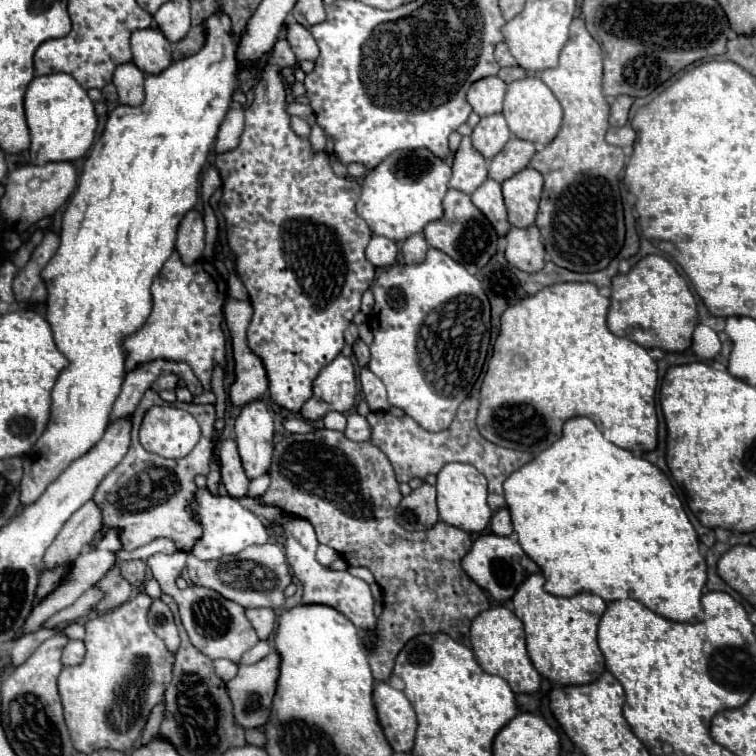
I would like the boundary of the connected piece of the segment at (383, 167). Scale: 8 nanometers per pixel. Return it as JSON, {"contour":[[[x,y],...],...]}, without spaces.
{"contour":[[[425,148],[393,152],[363,178],[357,214],[369,224],[373,234],[403,242],[409,236],[423,232],[425,224],[443,216],[441,200],[449,188],[449,178],[451,168]]]}

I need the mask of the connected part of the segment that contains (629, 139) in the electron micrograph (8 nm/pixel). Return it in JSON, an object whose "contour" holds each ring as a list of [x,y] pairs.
{"contour":[[[629,124],[621,126],[621,128],[609,128],[605,140],[613,146],[631,146],[635,142],[635,132]]]}

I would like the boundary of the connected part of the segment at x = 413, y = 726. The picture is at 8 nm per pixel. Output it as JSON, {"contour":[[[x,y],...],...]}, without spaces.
{"contour":[[[377,682],[373,704],[383,734],[395,752],[411,752],[417,732],[417,718],[407,696],[387,682]]]}

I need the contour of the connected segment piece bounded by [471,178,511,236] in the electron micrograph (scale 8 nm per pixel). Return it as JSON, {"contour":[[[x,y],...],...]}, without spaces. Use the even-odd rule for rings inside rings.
{"contour":[[[487,178],[473,194],[471,194],[473,204],[487,216],[487,220],[493,224],[499,236],[505,236],[507,230],[511,228],[507,220],[507,210],[503,204],[503,194],[501,194],[501,184],[493,178]]]}

